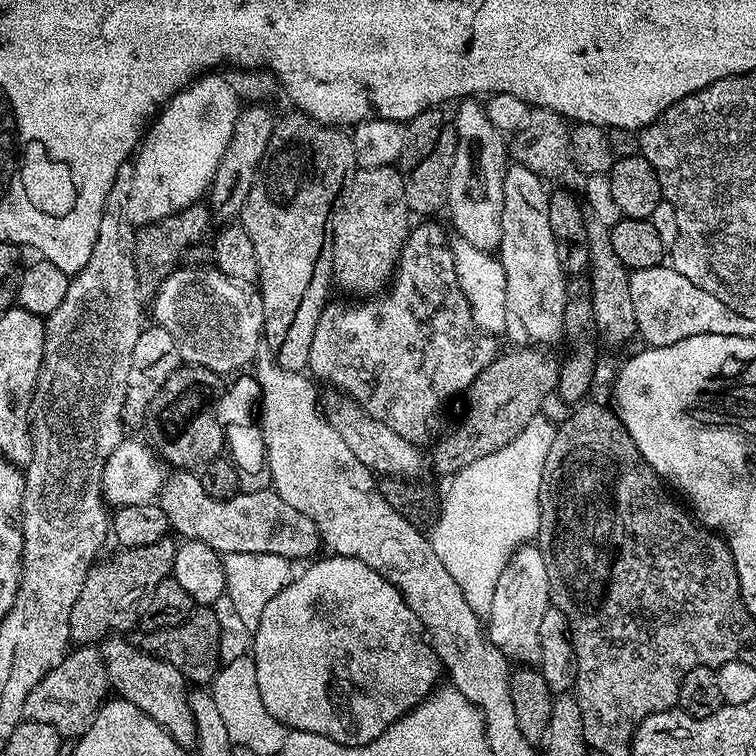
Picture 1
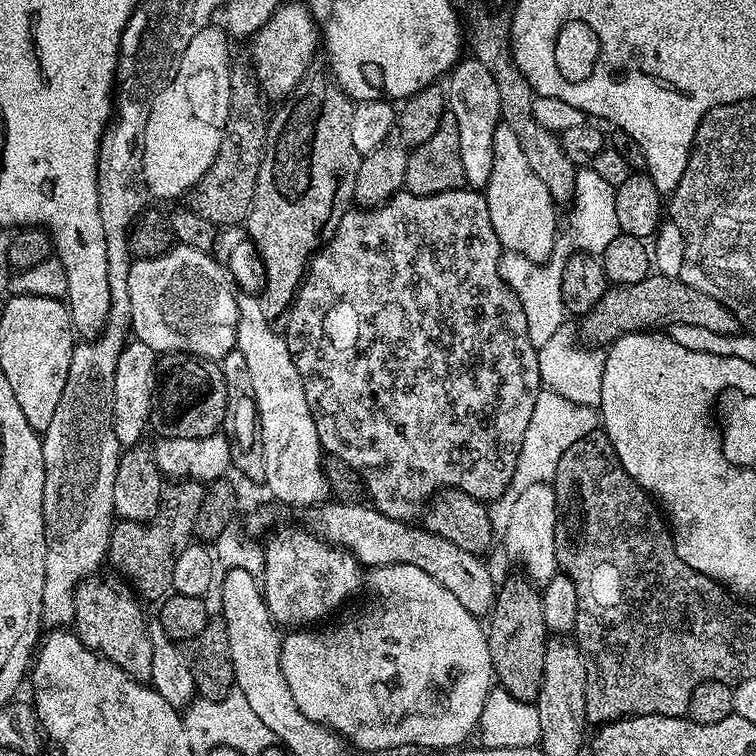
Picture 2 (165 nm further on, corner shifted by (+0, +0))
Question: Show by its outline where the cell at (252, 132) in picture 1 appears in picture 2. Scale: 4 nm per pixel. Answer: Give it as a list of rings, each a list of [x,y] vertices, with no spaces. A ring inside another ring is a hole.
[[[280,2],[268,23],[255,34],[251,44],[250,60],[256,69],[261,92],[268,98],[287,98],[300,85],[300,81],[309,75],[311,68],[308,67],[312,64],[312,55],[316,48],[318,52],[318,29],[312,13],[303,3]]]

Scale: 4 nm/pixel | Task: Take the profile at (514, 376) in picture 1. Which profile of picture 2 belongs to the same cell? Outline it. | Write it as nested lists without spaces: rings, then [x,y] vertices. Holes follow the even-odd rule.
[[[650,274],[637,284],[617,284],[609,287],[608,292],[602,294],[598,306],[594,306],[594,310],[583,316],[582,336],[589,345],[607,346],[619,336],[631,332],[671,330],[676,324],[714,330],[714,334],[723,336],[733,335],[738,328],[736,316],[729,308],[722,306],[718,298],[710,298],[710,294],[694,290],[694,286],[686,286],[686,282],[678,278]]]

